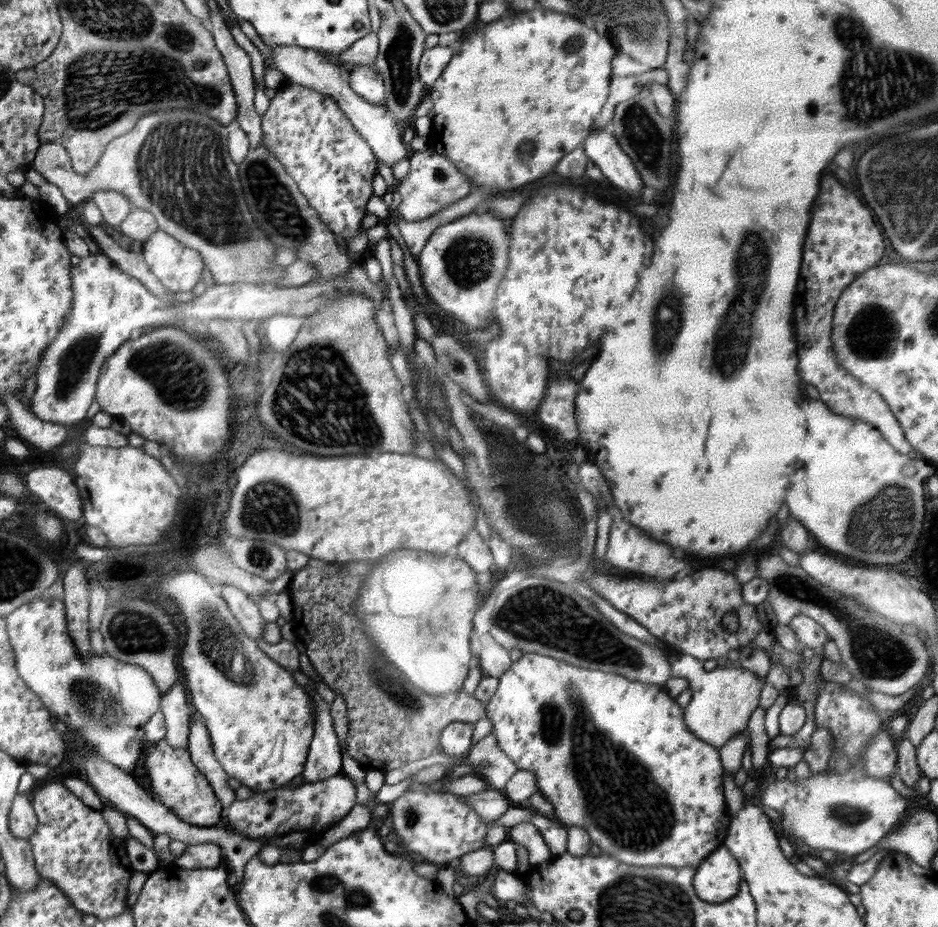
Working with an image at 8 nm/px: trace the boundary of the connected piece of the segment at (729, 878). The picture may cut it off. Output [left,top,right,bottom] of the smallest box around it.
[693,846,744,904]

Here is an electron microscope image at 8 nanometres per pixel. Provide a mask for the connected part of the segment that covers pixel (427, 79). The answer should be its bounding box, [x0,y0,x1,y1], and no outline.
[419,44,455,90]

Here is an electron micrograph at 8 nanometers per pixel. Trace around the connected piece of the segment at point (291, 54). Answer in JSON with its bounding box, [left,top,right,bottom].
[268,44,411,168]

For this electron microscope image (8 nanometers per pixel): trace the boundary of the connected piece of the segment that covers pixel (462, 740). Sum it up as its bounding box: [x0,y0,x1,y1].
[440,722,475,760]

